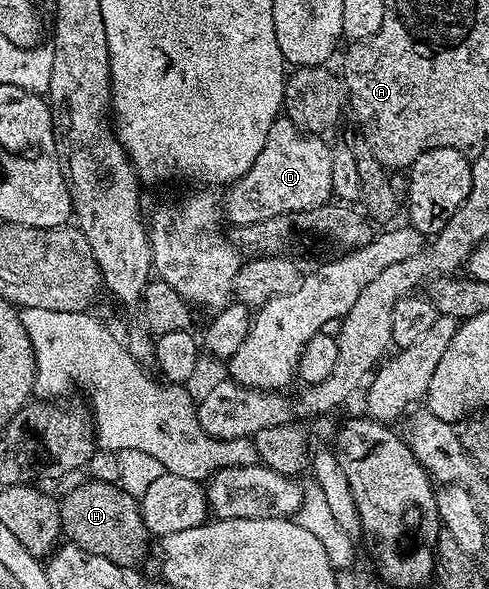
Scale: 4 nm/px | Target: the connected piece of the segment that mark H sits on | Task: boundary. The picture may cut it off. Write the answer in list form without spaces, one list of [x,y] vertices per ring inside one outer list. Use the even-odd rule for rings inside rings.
[[[85,479],[82,485],[69,489],[59,501],[61,507],[61,532],[72,544],[91,551],[91,555],[103,555],[111,563],[122,567],[137,565],[149,549],[151,534],[144,525],[138,498],[112,481]]]

